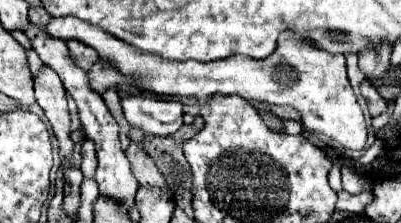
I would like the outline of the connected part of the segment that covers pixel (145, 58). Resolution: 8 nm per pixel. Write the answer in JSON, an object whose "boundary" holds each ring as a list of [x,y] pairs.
{"boundary":[[[75,16],[53,18],[51,24],[43,28],[53,38],[59,40],[77,40],[113,64],[119,74],[131,76],[139,80],[143,90],[161,94],[161,96],[191,96],[191,98],[209,98],[215,94],[221,96],[241,96],[249,102],[259,100],[267,104],[289,104],[299,110],[299,120],[305,128],[325,134],[327,138],[339,142],[349,150],[363,150],[367,142],[367,122],[363,118],[363,110],[353,94],[353,88],[347,80],[345,56],[329,54],[325,50],[307,44],[305,40],[295,40],[291,30],[283,32],[279,38],[277,50],[263,60],[247,58],[247,56],[231,56],[227,60],[215,62],[175,62],[163,60],[161,56],[151,56],[151,52],[139,52],[139,48],[131,48],[131,44],[123,44],[103,28],[95,28]]]}

